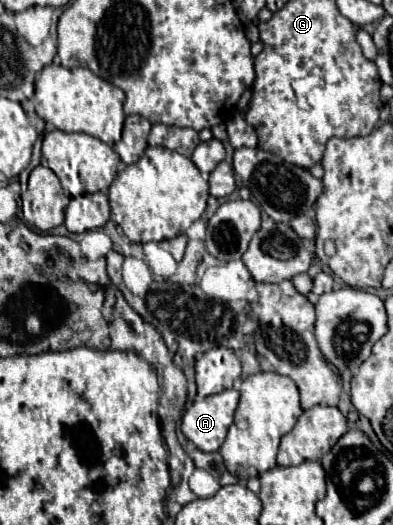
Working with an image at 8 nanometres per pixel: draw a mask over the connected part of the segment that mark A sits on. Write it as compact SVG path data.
M230 388L216 396L200 396L182 416L182 434L202 452L216 452L234 420L240 394Z

